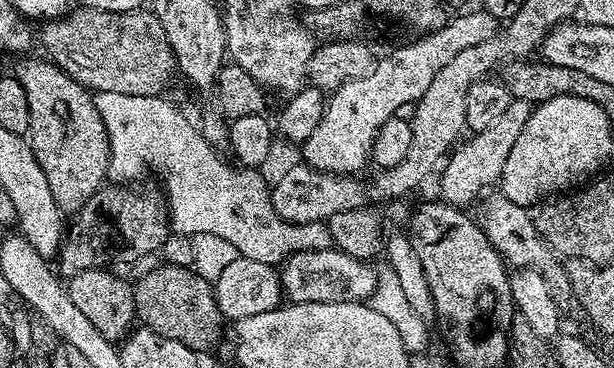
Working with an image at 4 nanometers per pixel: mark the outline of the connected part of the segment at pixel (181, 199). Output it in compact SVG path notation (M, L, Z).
M105 91L104 93L95 93L95 106L101 115L101 119L107 128L107 138L109 139L109 159L107 160L107 177L115 183L131 183L134 177L139 177L146 171L147 165L155 173L163 173L163 181L167 184L167 205L165 201L165 209L169 214L169 225L175 233L185 233L194 235L197 233L208 233L209 235L221 235L221 239L229 239L229 243L233 243L233 247L237 247L239 256L245 259L257 259L260 263L266 265L278 266L284 259L291 257L294 253L311 249L329 249L332 248L331 232L327 229L326 224L321 221L305 222L303 224L295 224L291 221L285 221L279 217L277 211L271 202L271 190L269 181L262 177L262 172L256 171L251 167L236 167L234 164L226 165L222 161L220 154L211 148L209 143L205 143L202 132L198 128L191 126L191 121L178 109L175 105L170 105L166 101L166 96L146 97L145 95L121 95L117 91Z

